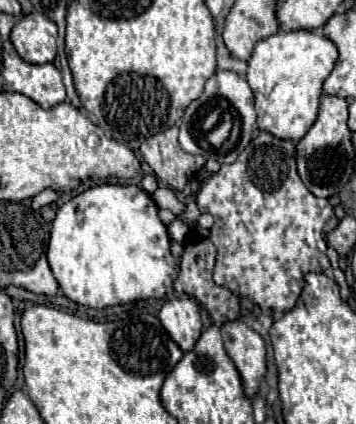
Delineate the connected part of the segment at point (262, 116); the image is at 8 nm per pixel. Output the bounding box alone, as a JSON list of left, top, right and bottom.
[247,30,339,142]

